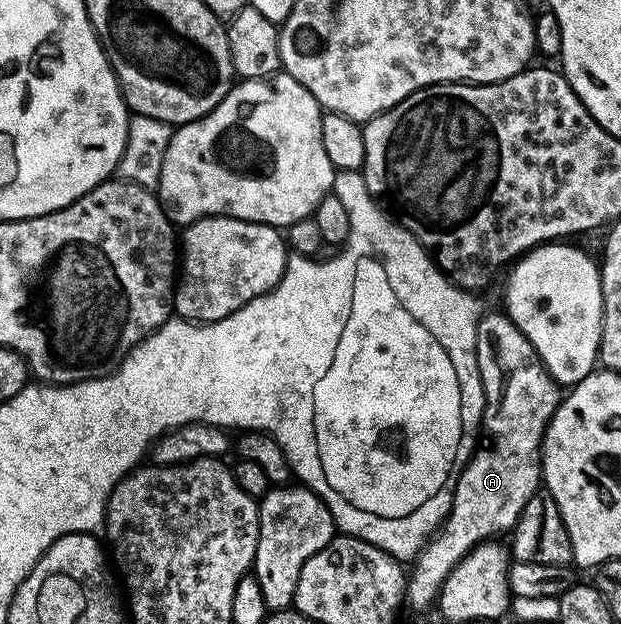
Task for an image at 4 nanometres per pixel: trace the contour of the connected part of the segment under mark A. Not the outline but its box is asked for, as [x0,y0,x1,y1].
[405,310,561,607]

